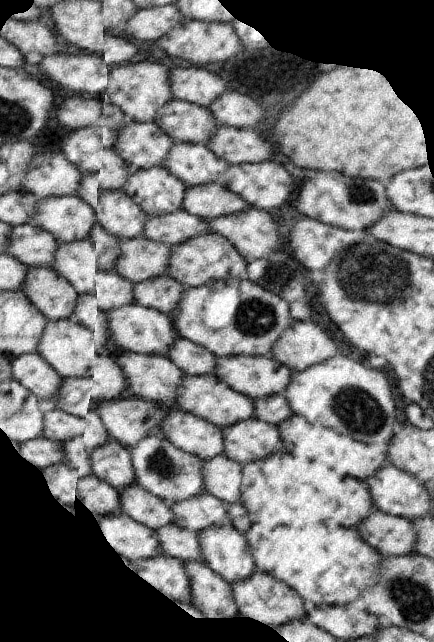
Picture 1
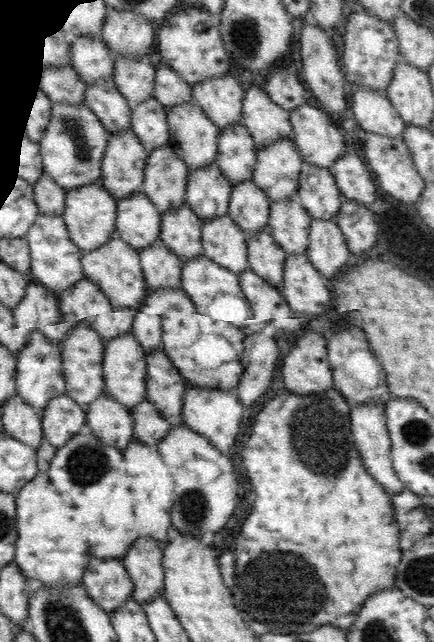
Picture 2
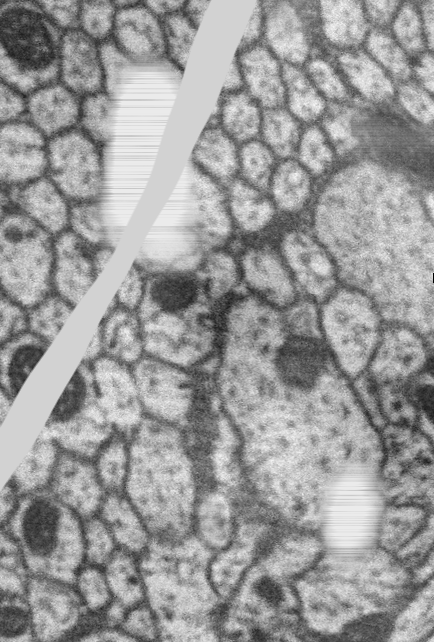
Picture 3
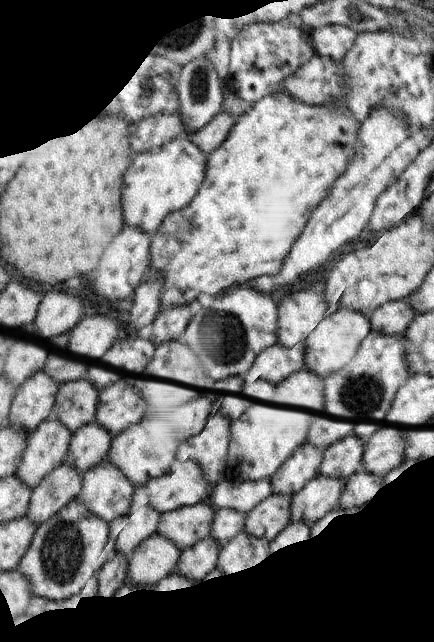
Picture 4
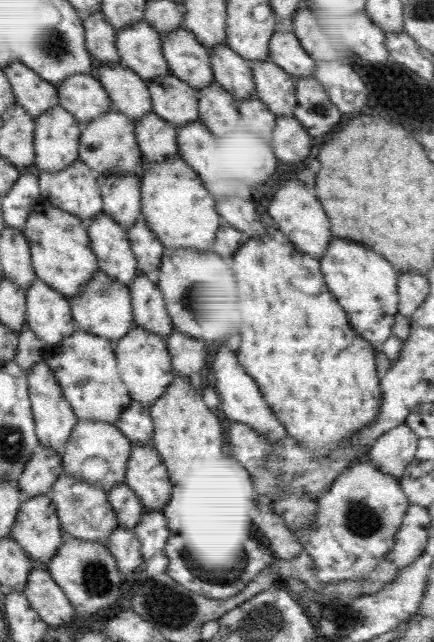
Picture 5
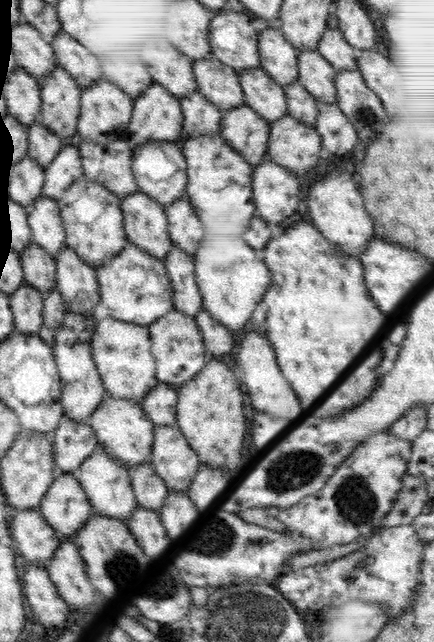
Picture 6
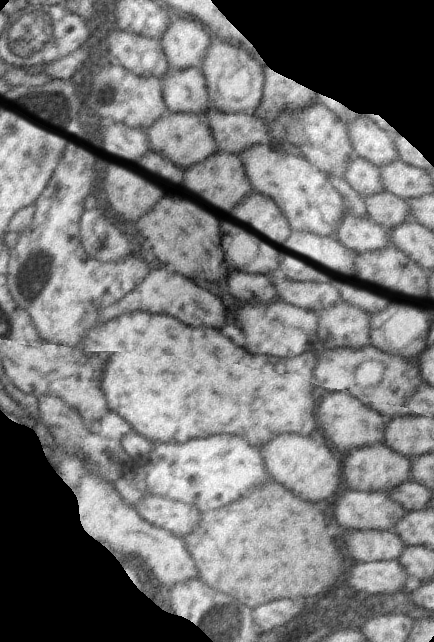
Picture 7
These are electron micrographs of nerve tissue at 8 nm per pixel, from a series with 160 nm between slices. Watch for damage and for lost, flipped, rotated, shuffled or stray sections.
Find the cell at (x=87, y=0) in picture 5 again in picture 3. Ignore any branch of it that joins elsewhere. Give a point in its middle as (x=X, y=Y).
(x=58, y=0)

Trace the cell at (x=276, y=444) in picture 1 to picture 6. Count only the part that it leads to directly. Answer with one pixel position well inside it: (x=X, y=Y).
(x=119, y=280)

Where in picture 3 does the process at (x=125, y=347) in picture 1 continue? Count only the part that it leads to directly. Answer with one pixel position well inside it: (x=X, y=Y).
(x=73, y=163)

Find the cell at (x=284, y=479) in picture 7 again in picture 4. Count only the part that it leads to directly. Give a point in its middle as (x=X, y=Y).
(x=123, y=266)

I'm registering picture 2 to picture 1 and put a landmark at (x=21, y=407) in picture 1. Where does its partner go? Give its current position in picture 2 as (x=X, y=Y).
(x=14, y=226)

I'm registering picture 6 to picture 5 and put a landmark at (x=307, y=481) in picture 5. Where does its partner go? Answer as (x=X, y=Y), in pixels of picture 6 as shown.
(x=306, y=475)

